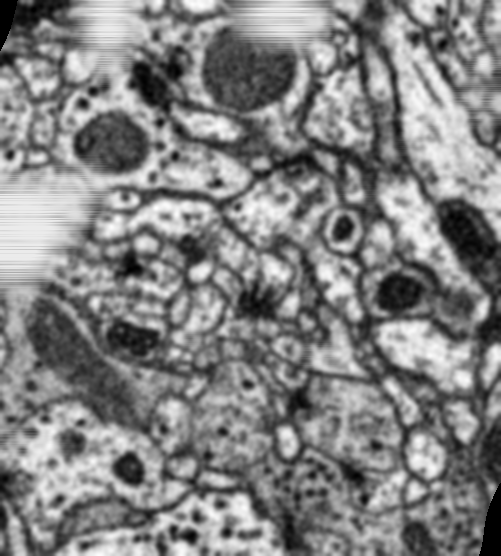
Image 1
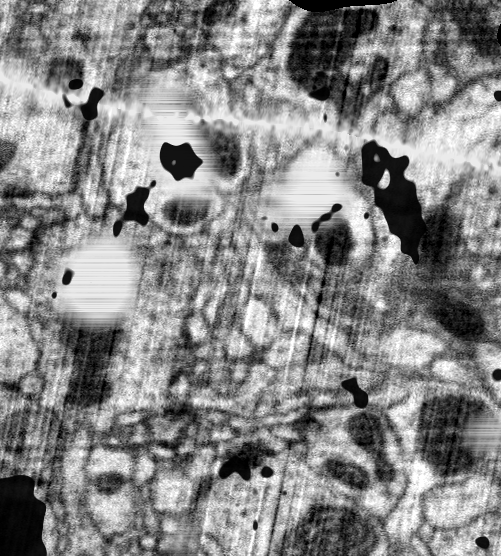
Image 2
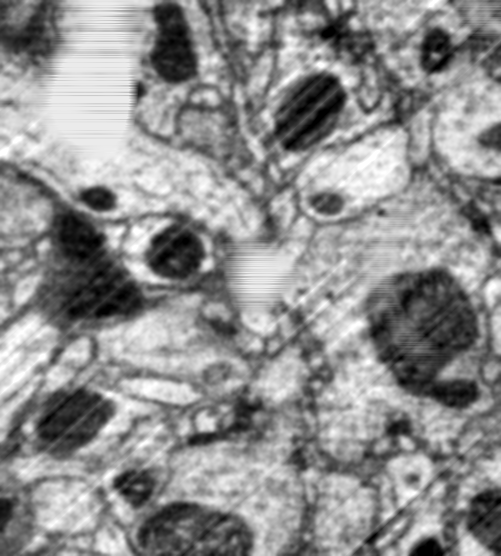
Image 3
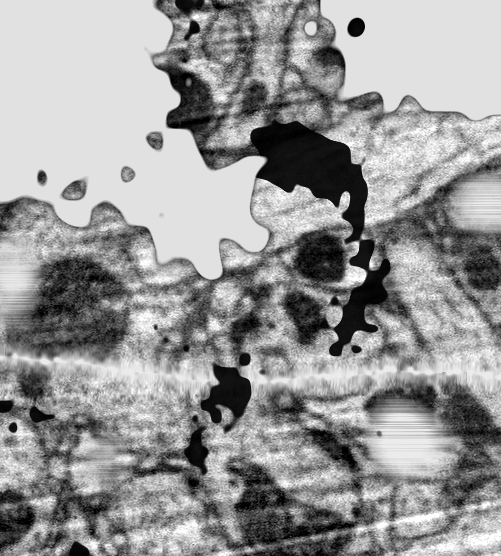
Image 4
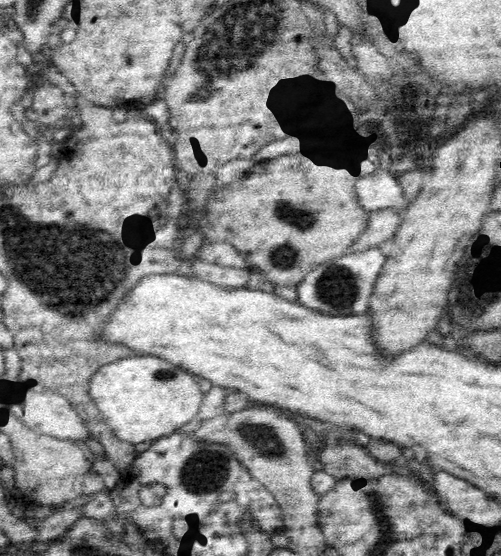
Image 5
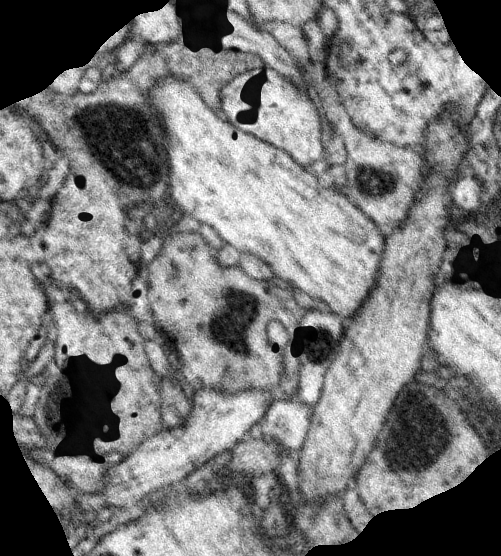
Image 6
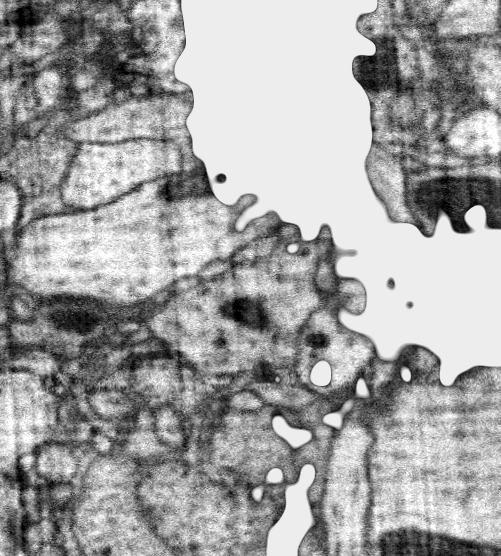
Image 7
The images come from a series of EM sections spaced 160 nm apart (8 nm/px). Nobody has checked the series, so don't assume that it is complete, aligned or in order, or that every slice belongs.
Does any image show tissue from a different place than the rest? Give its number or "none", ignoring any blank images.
1

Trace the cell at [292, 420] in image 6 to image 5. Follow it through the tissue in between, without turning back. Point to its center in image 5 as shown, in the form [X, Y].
[382, 191]

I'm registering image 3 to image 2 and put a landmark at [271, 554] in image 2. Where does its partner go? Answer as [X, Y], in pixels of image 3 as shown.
[237, 553]

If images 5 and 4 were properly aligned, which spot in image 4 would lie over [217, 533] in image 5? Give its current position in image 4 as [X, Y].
[181, 28]

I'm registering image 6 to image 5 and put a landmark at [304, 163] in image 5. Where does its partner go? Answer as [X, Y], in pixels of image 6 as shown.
[196, 393]

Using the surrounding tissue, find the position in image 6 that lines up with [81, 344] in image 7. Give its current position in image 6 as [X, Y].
[103, 171]

